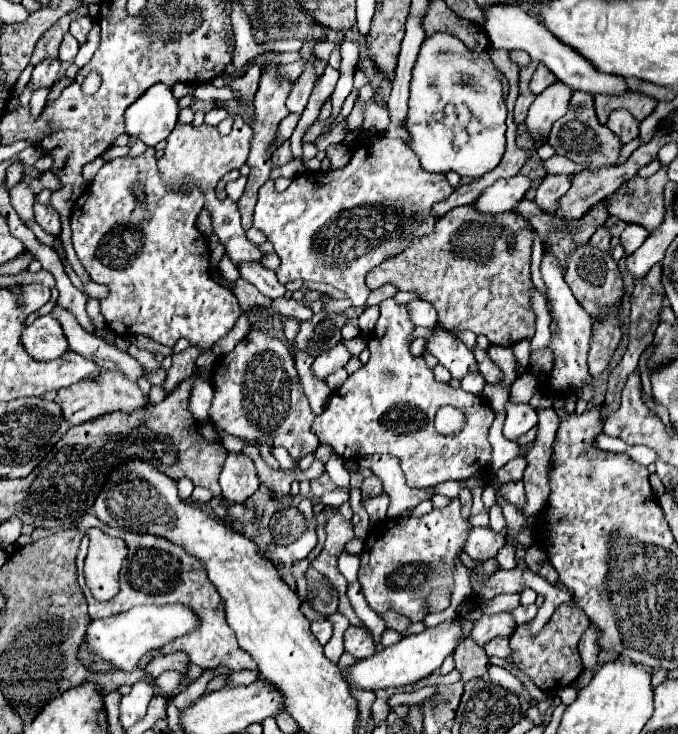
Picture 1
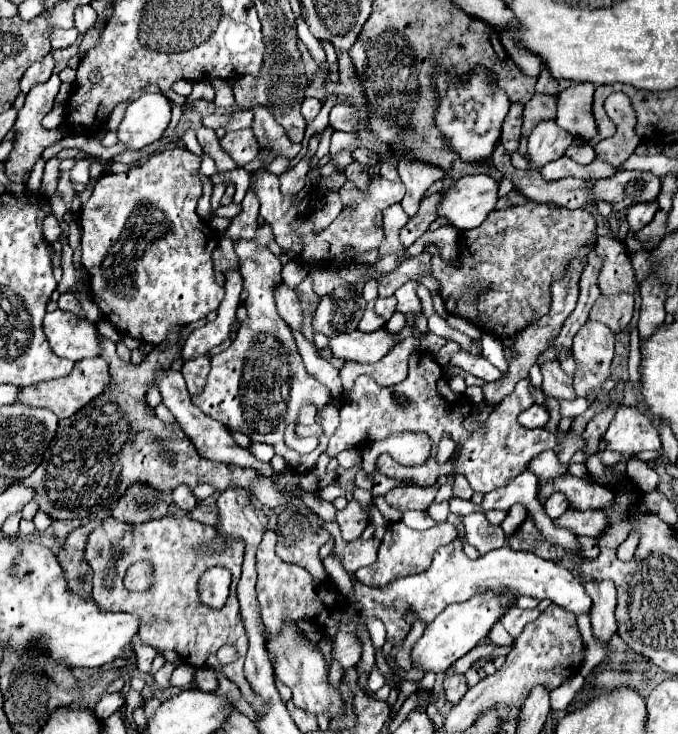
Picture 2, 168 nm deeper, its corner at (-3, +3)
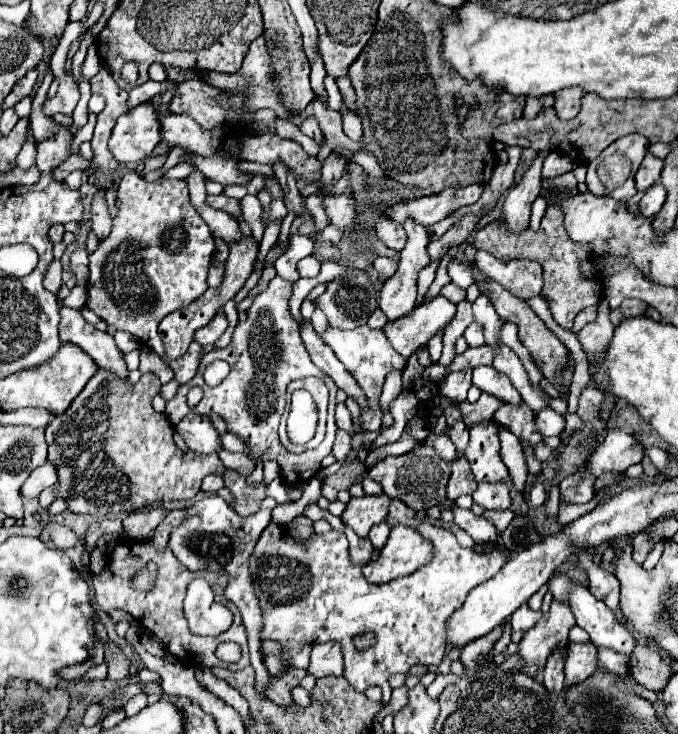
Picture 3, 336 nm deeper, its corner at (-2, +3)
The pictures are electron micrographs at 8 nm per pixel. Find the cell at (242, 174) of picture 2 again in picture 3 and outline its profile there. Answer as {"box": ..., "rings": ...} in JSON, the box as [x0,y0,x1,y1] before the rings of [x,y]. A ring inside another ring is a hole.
{"box":[240,195,265,246],"rings":[[[246,195],[243,197],[240,201],[240,206],[242,210],[241,217],[251,227],[252,236],[259,246],[265,229],[261,221],[262,206],[255,195]]]}

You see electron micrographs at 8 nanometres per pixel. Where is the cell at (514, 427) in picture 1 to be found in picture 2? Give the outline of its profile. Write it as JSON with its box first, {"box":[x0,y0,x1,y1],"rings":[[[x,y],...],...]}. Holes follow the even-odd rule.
{"box":[518,405,548,429],"rings":[[[532,405],[530,409],[526,409],[518,415],[518,423],[528,429],[530,427],[544,427],[546,421],[548,421],[548,411],[542,405]]]}

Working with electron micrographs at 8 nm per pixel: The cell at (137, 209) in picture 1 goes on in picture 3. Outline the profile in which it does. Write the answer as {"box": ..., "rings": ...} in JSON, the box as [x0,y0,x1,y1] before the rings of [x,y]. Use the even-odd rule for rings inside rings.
{"box":[87,171,215,385],"rings":[[[129,171],[121,177],[119,183],[119,203],[117,203],[117,217],[113,219],[111,235],[103,241],[99,241],[99,247],[95,253],[89,255],[89,283],[87,283],[87,307],[95,311],[107,325],[115,325],[119,331],[129,331],[135,335],[143,345],[153,349],[163,361],[175,371],[175,381],[179,385],[189,383],[202,358],[202,346],[193,341],[187,352],[178,360],[168,361],[163,349],[163,341],[157,335],[157,327],[161,319],[177,309],[185,309],[185,305],[191,305],[197,297],[205,293],[207,285],[207,271],[209,263],[215,251],[213,235],[205,221],[201,221],[201,215],[193,209],[189,197],[187,197],[187,183],[181,179],[169,181],[159,179],[155,183],[147,183],[141,175],[135,171]]]}

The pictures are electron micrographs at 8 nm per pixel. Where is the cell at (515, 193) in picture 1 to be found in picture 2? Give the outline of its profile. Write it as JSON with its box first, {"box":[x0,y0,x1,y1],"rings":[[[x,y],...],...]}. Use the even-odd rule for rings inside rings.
{"box":[438,175,498,231],"rings":[[[466,175],[456,181],[454,187],[450,187],[444,193],[444,201],[438,207],[438,215],[448,217],[448,221],[458,227],[460,231],[468,231],[478,227],[494,209],[498,203],[498,181],[494,181],[490,175]]]}

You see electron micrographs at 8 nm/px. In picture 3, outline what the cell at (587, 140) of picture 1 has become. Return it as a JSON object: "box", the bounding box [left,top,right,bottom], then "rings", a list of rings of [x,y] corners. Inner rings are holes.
{"box":[555,87,583,119],"rings":[[[569,87],[569,89],[561,89],[555,93],[555,113],[559,119],[573,119],[577,117],[579,109],[581,109],[581,97],[583,97],[583,89],[581,87]]]}

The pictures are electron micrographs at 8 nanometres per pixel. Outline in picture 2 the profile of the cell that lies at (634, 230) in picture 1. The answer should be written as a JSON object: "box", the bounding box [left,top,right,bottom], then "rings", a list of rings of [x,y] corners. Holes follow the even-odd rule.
{"box":[628,203,658,235],"rings":[[[638,203],[638,205],[632,205],[628,209],[628,231],[634,235],[638,233],[638,229],[646,227],[648,221],[654,217],[658,209],[658,203]]]}

